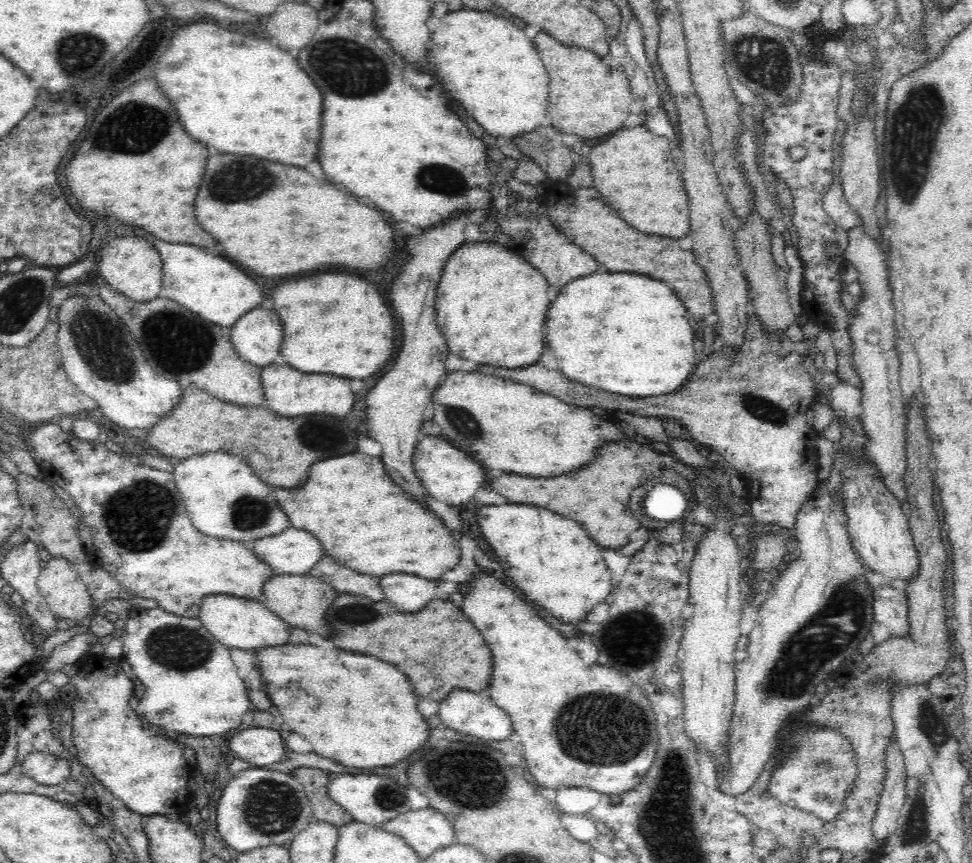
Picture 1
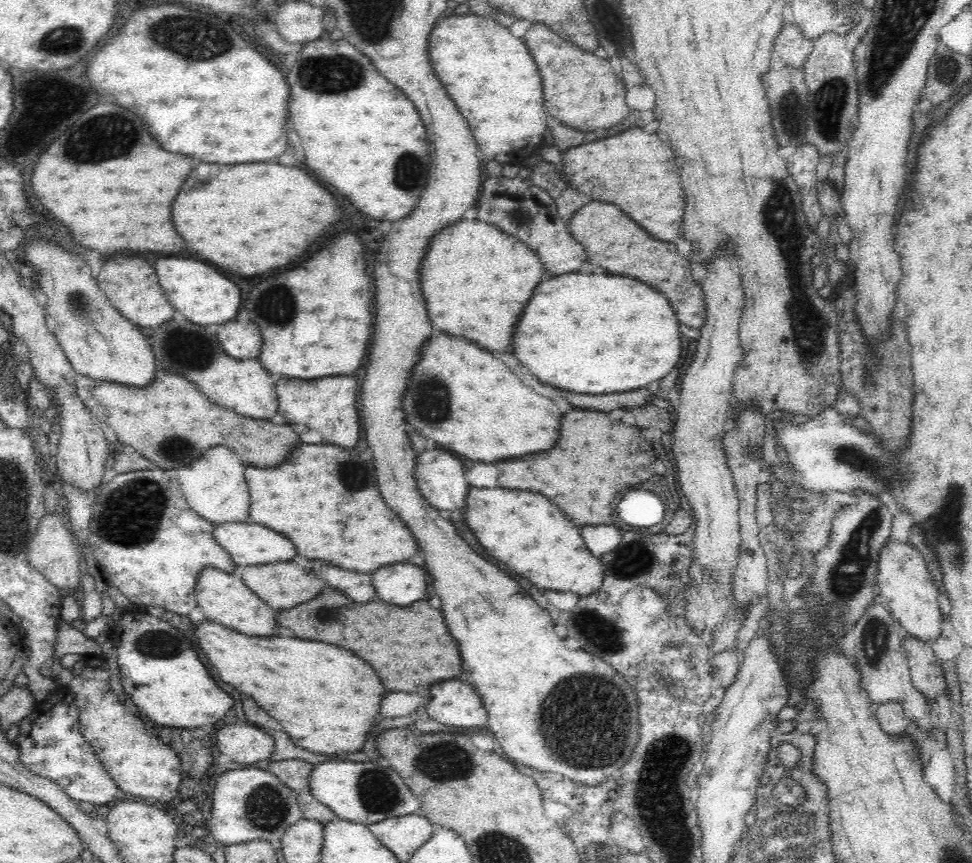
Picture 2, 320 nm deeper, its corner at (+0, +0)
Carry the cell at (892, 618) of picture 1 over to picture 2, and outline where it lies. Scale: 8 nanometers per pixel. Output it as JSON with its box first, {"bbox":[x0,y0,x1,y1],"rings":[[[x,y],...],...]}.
{"bbox":[902,636,948,702],"rings":[[[908,636],[902,643],[910,669],[912,685],[932,702],[939,696],[948,695],[944,670],[936,661],[932,647],[912,636]]]}

